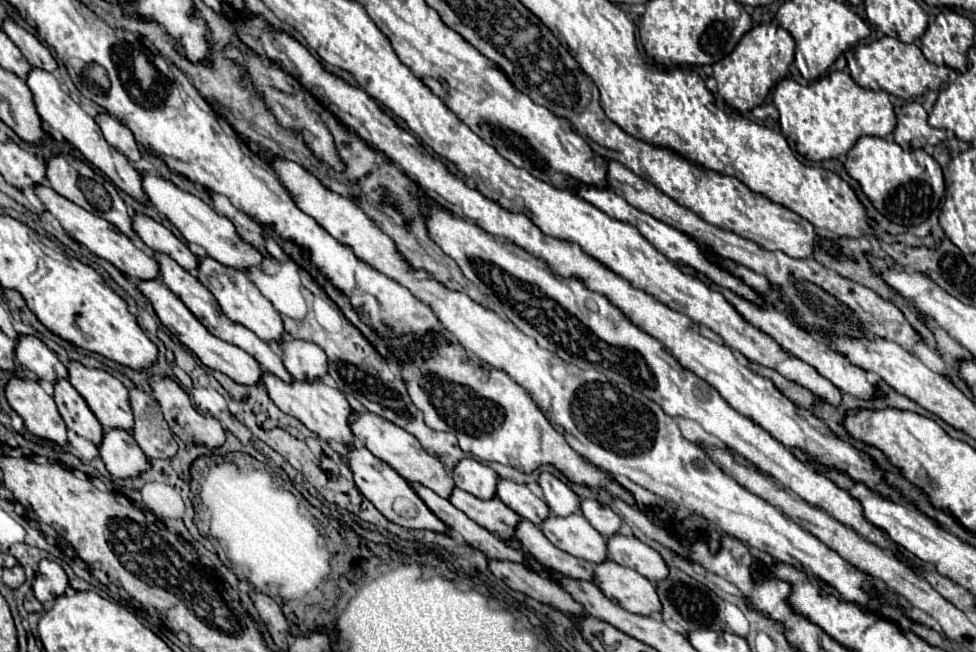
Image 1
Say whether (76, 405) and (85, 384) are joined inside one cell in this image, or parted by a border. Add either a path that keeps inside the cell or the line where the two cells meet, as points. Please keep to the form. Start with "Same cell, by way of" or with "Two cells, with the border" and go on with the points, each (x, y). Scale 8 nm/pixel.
Two cells, with the border (69, 379), (70, 384), (86, 400), (90, 410), (94, 412), (105, 431)

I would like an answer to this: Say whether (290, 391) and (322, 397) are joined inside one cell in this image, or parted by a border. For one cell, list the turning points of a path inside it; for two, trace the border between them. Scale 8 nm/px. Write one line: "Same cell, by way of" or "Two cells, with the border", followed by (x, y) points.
Same cell, by way of (306, 403)

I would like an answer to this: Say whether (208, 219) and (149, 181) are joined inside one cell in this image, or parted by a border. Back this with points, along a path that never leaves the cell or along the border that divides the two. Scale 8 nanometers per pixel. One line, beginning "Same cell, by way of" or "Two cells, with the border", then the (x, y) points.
Same cell, by way of (202, 215)

